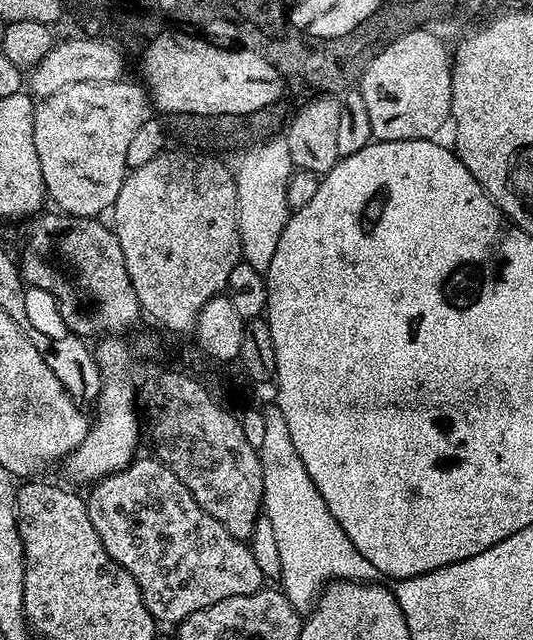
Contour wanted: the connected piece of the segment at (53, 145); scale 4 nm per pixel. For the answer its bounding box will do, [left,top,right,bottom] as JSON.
[33,82,151,219]

